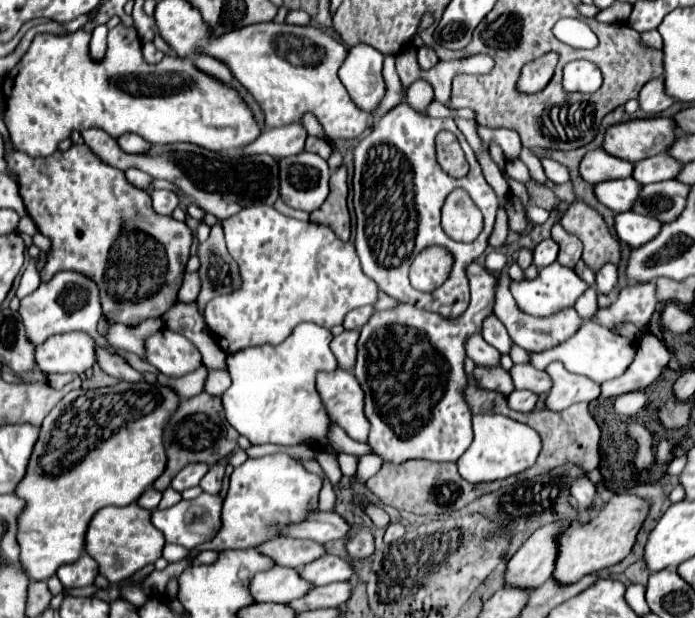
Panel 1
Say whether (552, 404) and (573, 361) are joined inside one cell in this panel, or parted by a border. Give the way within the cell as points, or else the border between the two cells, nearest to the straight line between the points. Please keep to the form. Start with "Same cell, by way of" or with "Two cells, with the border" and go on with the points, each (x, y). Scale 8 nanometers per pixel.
Two cells, with the border (545, 370), (551, 362), (560, 361), (571, 374), (588, 377), (588, 379), (592, 379), (592, 381), (600, 384)

